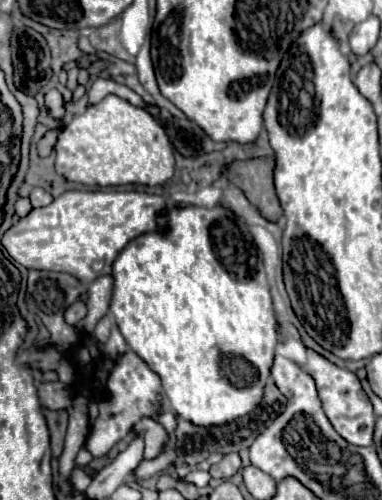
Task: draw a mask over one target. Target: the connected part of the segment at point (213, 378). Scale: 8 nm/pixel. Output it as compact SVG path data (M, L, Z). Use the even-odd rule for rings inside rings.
M185 206L159 212L157 230L133 238L115 258L109 310L129 348L161 376L163 392L183 420L199 426L225 424L261 402L279 342L277 320L261 252L229 208Z

